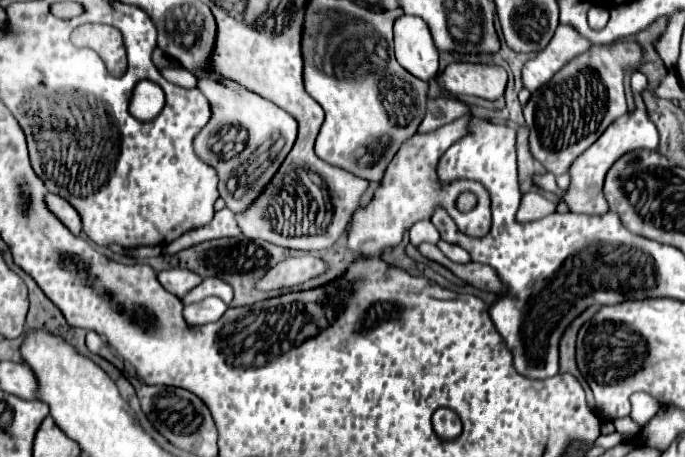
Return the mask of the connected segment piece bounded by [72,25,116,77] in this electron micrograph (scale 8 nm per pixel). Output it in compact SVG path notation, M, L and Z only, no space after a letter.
M82 25L72 31L76 47L94 49L104 61L108 73L116 77L116 29L110 25Z

